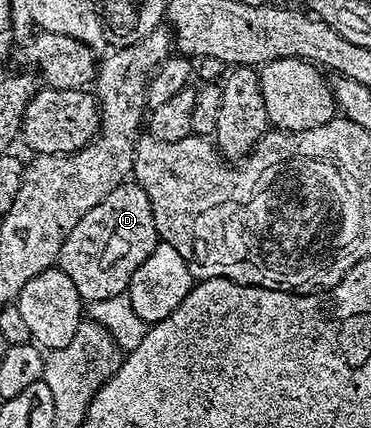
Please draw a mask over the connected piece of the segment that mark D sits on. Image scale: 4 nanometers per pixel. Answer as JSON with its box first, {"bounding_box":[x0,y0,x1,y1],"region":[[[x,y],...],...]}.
{"bounding_box":[57,183,159,302],"region":[[[124,183],[73,227],[61,247],[57,267],[73,279],[73,287],[77,287],[84,302],[111,300],[126,294],[133,273],[153,255],[159,242],[149,195],[137,184]]]}

